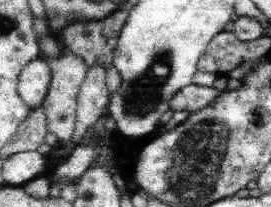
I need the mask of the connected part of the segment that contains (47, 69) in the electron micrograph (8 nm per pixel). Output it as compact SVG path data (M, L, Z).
M41 53L39 58L31 60L22 68L18 77L17 91L29 110L41 106L51 82L51 67L47 58L43 57Z

